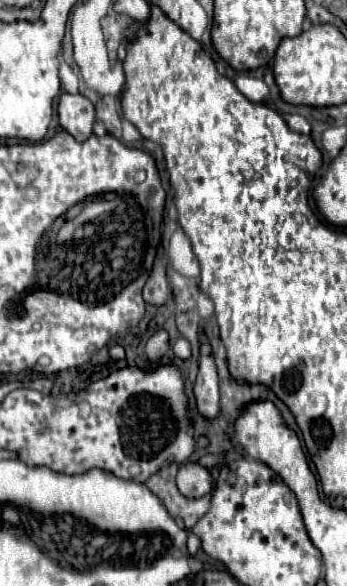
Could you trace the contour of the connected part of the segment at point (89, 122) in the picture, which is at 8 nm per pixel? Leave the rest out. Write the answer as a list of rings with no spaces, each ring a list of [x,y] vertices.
[[[63,93],[57,107],[59,123],[65,131],[69,131],[77,141],[87,141],[93,135],[95,125],[95,109],[93,103],[83,95]]]

